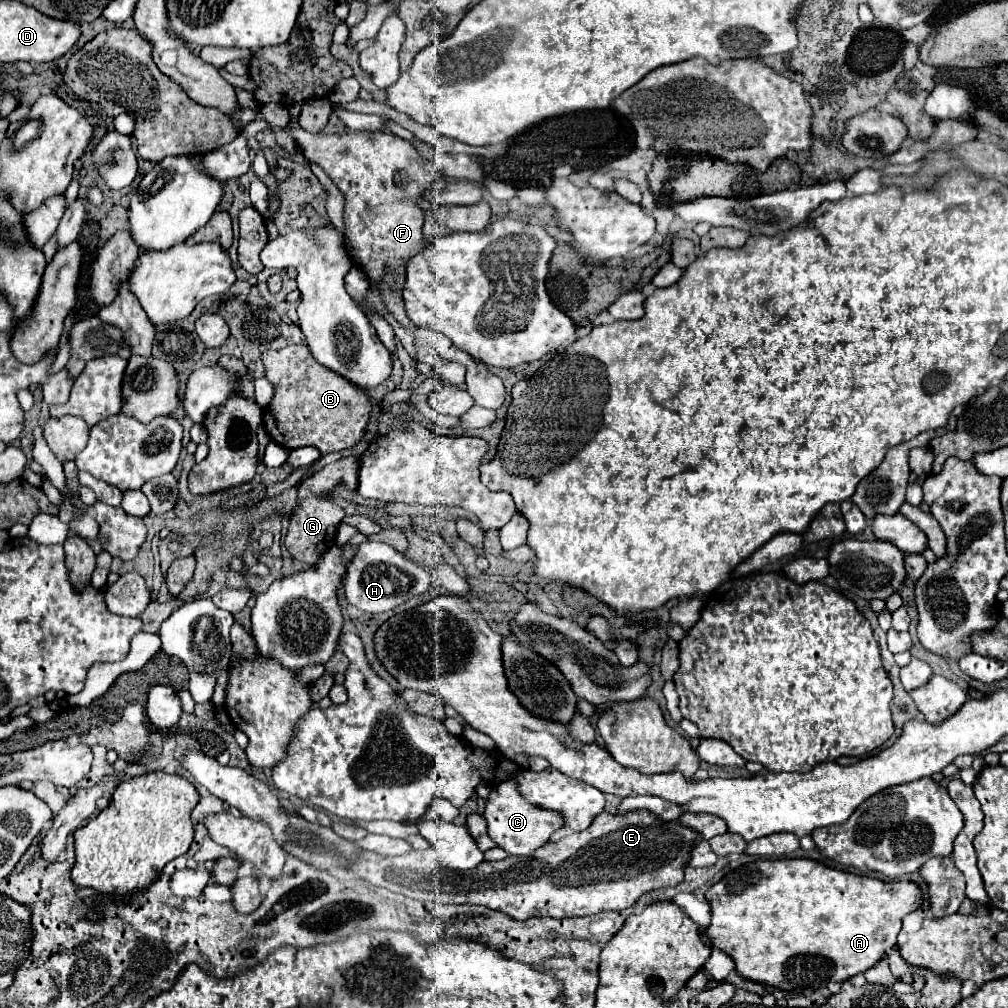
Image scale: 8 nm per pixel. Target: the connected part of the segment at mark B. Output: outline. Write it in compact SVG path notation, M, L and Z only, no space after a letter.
M293 344L283 350L277 350L277 352L269 350L263 354L263 364L267 368L267 380L273 382L273 386L275 386L275 396L273 396L271 404L267 406L263 424L267 426L267 432L271 434L271 438L277 444L291 448L291 450L301 448L301 446L315 446L315 448L319 448L321 454L329 454L329 452L353 448L361 440L361 436L367 428L369 416L371 416L369 396L363 390L351 386L345 378L339 378L339 374L319 366L311 358L311 352L307 346Z

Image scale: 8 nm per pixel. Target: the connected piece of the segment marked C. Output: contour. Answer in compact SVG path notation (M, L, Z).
M505 782L503 786L491 790L483 818L487 820L489 838L511 856L533 854L549 840L555 830L561 828L559 814L551 814L551 810L535 810L535 806L523 802L521 794L515 790L515 782Z

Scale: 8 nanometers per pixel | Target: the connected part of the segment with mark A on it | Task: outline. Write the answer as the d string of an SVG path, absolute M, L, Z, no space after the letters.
M761 858L761 860L749 862L737 870L731 870L729 874L725 874L717 884L713 884L707 890L705 898L711 904L711 926L705 934L709 936L713 946L721 948L723 952L727 952L733 958L737 974L741 974L749 980L755 980L763 986L775 986L781 990L805 990L805 988L819 988L819 986L825 986L829 982L845 982L851 976L873 968L885 956L885 952L897 944L897 934L901 932L901 926L903 926L901 920L907 914L915 912L923 904L923 890L917 882L881 880L881 878L873 878L873 876L859 876L859 874L829 868L829 866L825 866L817 860L811 860L811 858L779 858L779 860Z

